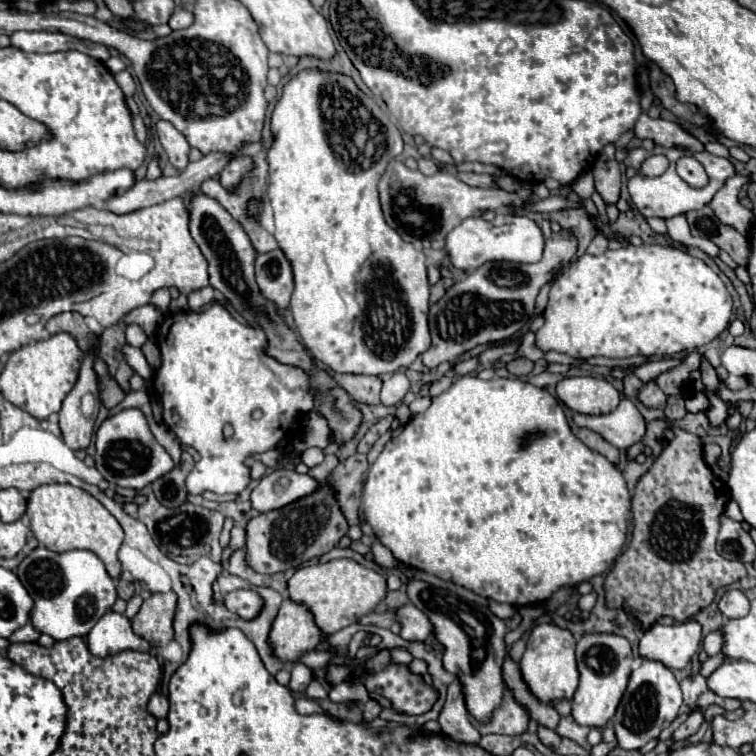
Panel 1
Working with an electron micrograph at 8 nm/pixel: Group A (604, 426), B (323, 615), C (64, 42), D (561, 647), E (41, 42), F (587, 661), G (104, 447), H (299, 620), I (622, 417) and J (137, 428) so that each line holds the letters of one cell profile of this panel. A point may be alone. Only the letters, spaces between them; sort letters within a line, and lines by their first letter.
A I
B
C E
D
F
G J
H

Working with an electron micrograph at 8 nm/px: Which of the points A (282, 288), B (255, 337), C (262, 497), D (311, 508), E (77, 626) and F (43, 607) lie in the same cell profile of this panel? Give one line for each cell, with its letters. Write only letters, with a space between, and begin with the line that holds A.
A
B
C
D
E F

